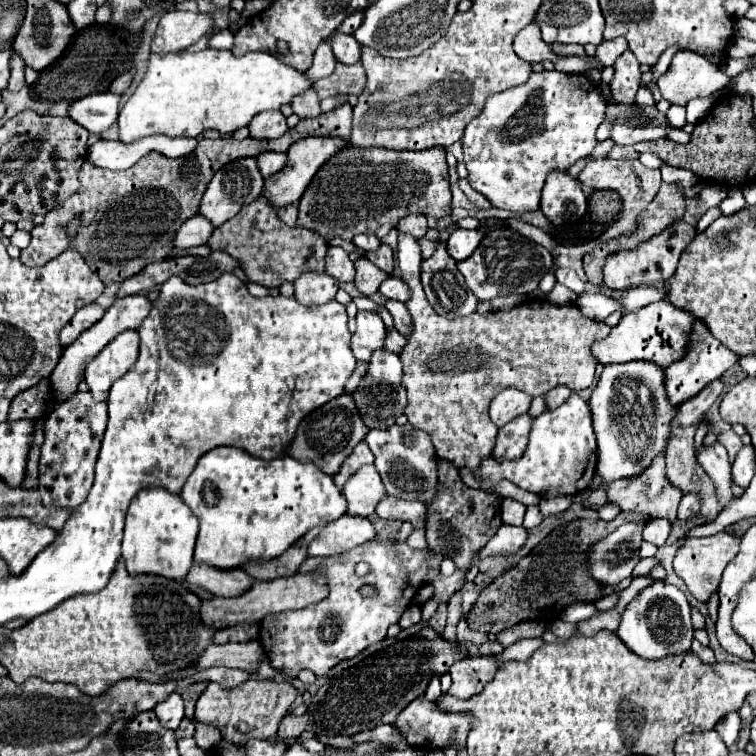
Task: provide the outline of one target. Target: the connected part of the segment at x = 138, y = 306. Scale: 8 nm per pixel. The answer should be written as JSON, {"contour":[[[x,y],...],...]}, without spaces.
{"contour":[[[134,294],[134,296],[124,296],[124,298],[118,298],[114,302],[114,306],[104,314],[104,318],[94,324],[90,330],[86,330],[84,334],[78,336],[76,342],[72,342],[70,346],[64,348],[64,354],[58,362],[58,366],[54,368],[54,372],[50,374],[50,388],[52,388],[52,394],[54,394],[54,402],[56,404],[62,404],[64,400],[68,400],[74,392],[78,392],[78,384],[84,380],[84,370],[86,366],[98,356],[98,352],[102,352],[106,348],[108,342],[112,342],[120,332],[124,330],[138,330],[142,320],[150,314],[150,308],[152,308],[152,302],[142,296],[142,294]]]}

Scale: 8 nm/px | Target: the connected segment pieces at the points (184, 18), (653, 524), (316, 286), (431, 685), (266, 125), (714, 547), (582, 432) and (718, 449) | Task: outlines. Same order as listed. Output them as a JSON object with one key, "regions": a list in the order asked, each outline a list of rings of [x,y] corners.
{"regions":[[[[180,10],[166,12],[160,18],[156,34],[150,42],[150,52],[154,54],[182,52],[184,48],[206,36],[212,26],[214,18],[210,14],[180,12]]],[[[650,520],[646,522],[646,528],[644,528],[644,540],[656,546],[664,546],[666,538],[670,536],[670,528],[672,524],[668,520]]],[[[302,274],[302,278],[294,282],[294,298],[306,308],[322,306],[334,300],[336,292],[338,282],[328,278],[328,274]]],[[[432,676],[432,678],[430,678],[424,696],[426,696],[430,702],[436,702],[436,700],[442,696],[442,690],[440,690],[440,678],[438,678],[438,676]]],[[[262,112],[252,118],[248,128],[252,138],[266,138],[266,140],[280,138],[288,130],[286,118],[282,116],[282,112]]],[[[720,532],[720,534],[708,536],[708,538],[700,538],[700,540],[686,540],[684,548],[674,558],[674,572],[676,572],[676,576],[680,576],[684,580],[690,594],[698,602],[708,602],[708,598],[716,592],[716,588],[720,584],[722,570],[738,554],[738,546],[740,546],[740,538],[734,534],[728,534],[728,532]]],[[[576,392],[570,394],[568,402],[564,402],[556,410],[546,410],[538,418],[534,418],[528,448],[520,460],[496,464],[492,458],[488,458],[486,462],[482,462],[480,474],[488,478],[488,482],[480,480],[482,490],[488,494],[494,494],[490,484],[496,484],[504,478],[538,496],[546,494],[546,498],[574,496],[586,490],[596,474],[596,436],[588,402],[584,402]]],[[[714,444],[714,446],[702,446],[698,450],[694,450],[694,456],[698,460],[698,464],[704,468],[704,472],[714,480],[718,492],[720,492],[720,500],[724,506],[728,506],[732,502],[732,490],[730,490],[730,460],[726,454],[726,448],[722,444]]]]}

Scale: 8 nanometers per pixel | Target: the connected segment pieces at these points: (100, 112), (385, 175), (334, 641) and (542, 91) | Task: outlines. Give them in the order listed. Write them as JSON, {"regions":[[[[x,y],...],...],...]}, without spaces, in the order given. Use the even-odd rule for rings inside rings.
{"regions":[[[[112,92],[90,94],[70,104],[68,116],[88,132],[100,134],[108,130],[112,122],[118,118],[118,102],[120,102],[120,94],[112,94]]],[[[346,146],[330,156],[318,170],[318,174],[308,184],[306,192],[300,198],[298,206],[298,228],[308,228],[320,234],[326,242],[330,238],[346,238],[352,240],[356,234],[368,232],[384,238],[392,228],[396,228],[398,220],[408,214],[424,214],[432,218],[444,218],[452,214],[452,192],[448,180],[448,164],[444,148],[428,148],[422,152],[410,150],[388,150],[388,148],[368,148],[362,150],[358,146]]],[[[386,528],[378,532],[372,542],[358,546],[346,554],[328,558],[328,562],[318,568],[328,578],[330,594],[326,600],[304,610],[270,614],[262,620],[260,642],[274,670],[284,674],[286,678],[296,678],[298,672],[304,668],[312,670],[316,676],[326,676],[328,670],[334,668],[338,662],[354,658],[370,644],[386,638],[388,626],[400,620],[414,594],[426,582],[432,582],[438,576],[438,572],[428,570],[426,552],[412,550],[404,542],[394,542],[394,534],[396,530]],[[358,562],[368,564],[366,576],[356,574]],[[364,584],[370,584],[374,588],[372,596],[362,596],[358,592]]],[[[546,70],[532,74],[522,86],[498,92],[486,100],[486,106],[478,118],[474,118],[462,138],[464,164],[468,168],[468,180],[474,190],[484,194],[492,206],[512,212],[534,212],[540,208],[540,192],[546,176],[552,170],[566,170],[576,160],[588,156],[596,146],[596,128],[604,120],[606,102],[600,88],[588,82],[584,74],[566,74]]]]}

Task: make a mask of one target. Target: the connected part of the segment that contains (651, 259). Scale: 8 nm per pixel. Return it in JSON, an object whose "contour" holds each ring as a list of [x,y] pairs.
{"contour":[[[676,222],[670,228],[666,228],[664,232],[660,232],[658,236],[652,236],[650,240],[642,242],[636,250],[616,252],[616,254],[608,256],[606,266],[604,266],[604,286],[612,288],[612,290],[622,290],[622,288],[642,284],[642,282],[656,282],[656,280],[668,282],[668,278],[672,278],[672,274],[678,266],[678,258],[680,258],[682,250],[694,238],[694,234],[696,234],[696,230],[690,224]]]}

